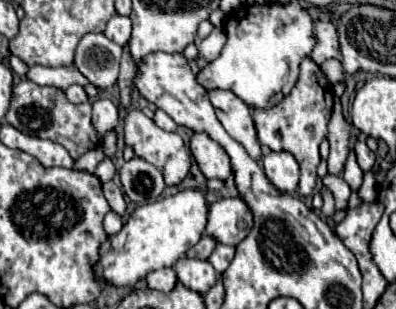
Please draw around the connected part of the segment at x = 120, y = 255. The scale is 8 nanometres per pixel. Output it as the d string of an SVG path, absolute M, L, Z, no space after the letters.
M186 188L174 196L138 206L124 228L102 244L98 274L102 272L108 284L130 286L152 270L174 266L174 262L202 238L208 224L208 208L210 204L206 200L206 194L198 188Z

